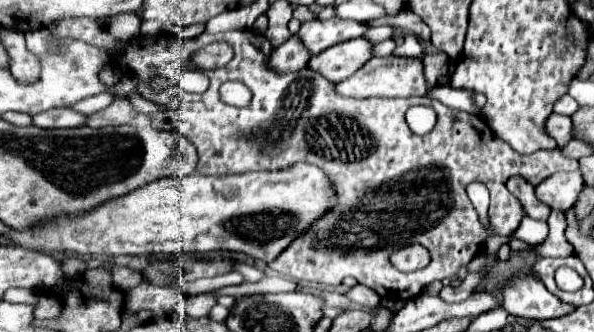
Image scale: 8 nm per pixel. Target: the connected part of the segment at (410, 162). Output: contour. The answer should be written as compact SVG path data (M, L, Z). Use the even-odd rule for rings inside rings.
M64 18L48 26L56 38L74 38L82 40L86 44L98 46L100 50L108 50L108 54L114 58L120 68L132 72L138 78L136 90L146 96L146 100L162 106L160 112L152 114L152 126L158 130L176 130L188 142L194 144L198 150L198 174L244 174L250 170L286 170L286 166L292 166L294 162L310 162L330 174L330 182L334 182L334 194L338 194L338 206L330 210L330 214L324 214L306 230L306 234L300 234L294 238L294 242L278 254L274 262L266 262L268 268L286 274L296 280L308 280L328 286L338 286L346 276L356 278L360 284L372 288L382 298L390 300L410 300L420 294L424 286L428 286L434 280L444 280L456 274L456 270L462 264L468 264L480 250L480 244L490 234L508 236L512 234L522 216L526 214L522 204L506 190L506 180L512 174L522 174L528 178L534 186L542 182L544 178L552 176L560 170L576 170L578 160L564 158L558 150L540 150L530 156L516 154L506 142L502 142L480 116L470 116L468 112L448 108L436 100L428 98L344 98L338 96L332 90L332 82L322 78L318 72L312 72L308 68L294 72L294 74L274 74L266 68L266 60L270 56L270 44L268 40L254 30L230 30L230 32L218 32L218 34L200 34L196 38L184 40L168 34L158 36L142 36L128 42L122 42L114 38L98 20L94 18ZM212 40L228 40L234 46L234 58L218 70L204 72L210 80L210 86L202 94L192 94L180 88L178 84L164 90L164 92L152 92L148 88L148 80L156 74L166 76L166 64L184 64L192 66L190 54L198 50L202 44L210 44ZM228 80L236 80L246 84L246 88L252 92L252 100L244 108L228 106L220 100L220 86ZM424 104L432 106L438 114L438 122L430 134L416 136L408 124L406 124L406 110L410 106ZM250 134L258 134L260 140L252 138ZM470 182L482 182L490 190L490 228L484 228L478 222L478 212L474 210L472 202L466 196L466 186ZM406 244L422 244L426 250L430 250L430 264L416 272L400 272L392 266L390 254Z

